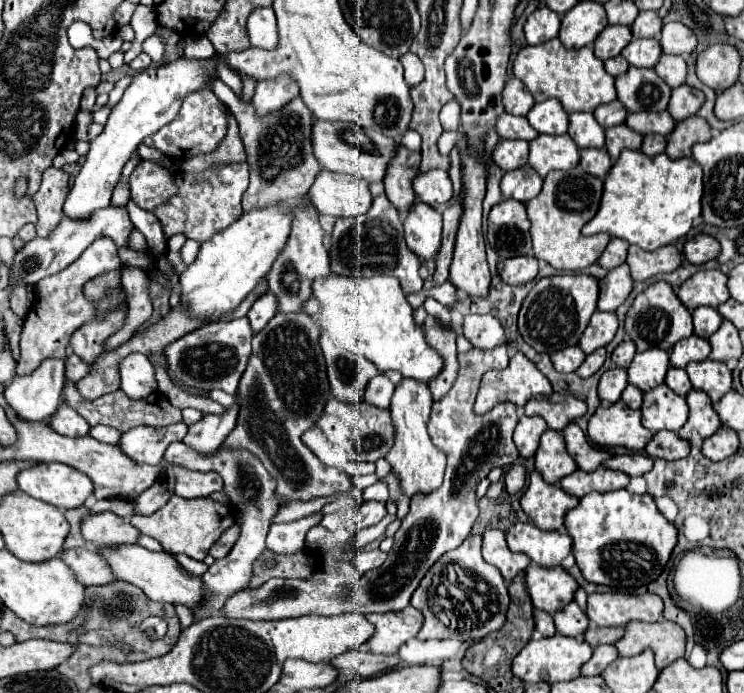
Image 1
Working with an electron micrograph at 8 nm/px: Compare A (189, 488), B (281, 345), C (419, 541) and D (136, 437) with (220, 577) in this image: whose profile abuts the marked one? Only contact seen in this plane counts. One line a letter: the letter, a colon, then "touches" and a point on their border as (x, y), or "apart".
A: touches (206, 471)
B: touches (259, 460)
C: touches (231, 596)
D: touches (167, 447)

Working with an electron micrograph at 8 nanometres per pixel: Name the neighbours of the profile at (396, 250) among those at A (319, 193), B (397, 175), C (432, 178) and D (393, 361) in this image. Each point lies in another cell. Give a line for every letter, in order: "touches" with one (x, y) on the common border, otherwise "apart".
A: touches (366, 212)
B: touches (392, 203)
C: apart
D: touches (383, 274)

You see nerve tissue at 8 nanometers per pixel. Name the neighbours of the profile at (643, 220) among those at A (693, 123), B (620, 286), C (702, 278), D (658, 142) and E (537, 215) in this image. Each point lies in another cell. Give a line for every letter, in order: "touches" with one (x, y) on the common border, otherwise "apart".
A: touches (675, 158)
B: apart
C: apart
D: touches (652, 154)
E: touches (593, 217)

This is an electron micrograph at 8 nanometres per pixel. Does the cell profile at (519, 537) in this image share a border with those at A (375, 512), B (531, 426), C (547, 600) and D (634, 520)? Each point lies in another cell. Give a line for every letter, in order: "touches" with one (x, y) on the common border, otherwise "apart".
A: apart
B: apart
C: touches (544, 566)
D: touches (571, 542)

